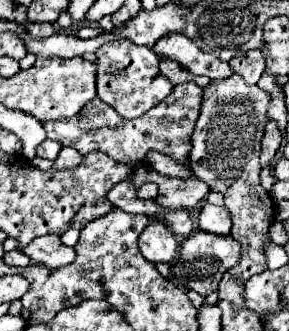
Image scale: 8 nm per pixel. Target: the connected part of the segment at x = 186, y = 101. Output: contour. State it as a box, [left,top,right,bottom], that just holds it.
[44,83,204,169]

